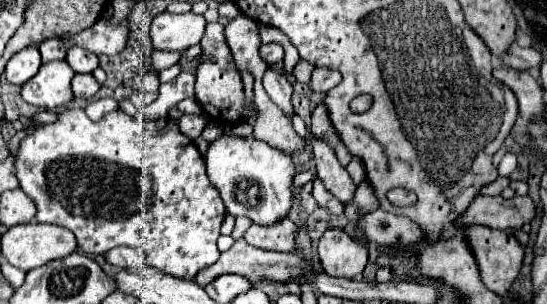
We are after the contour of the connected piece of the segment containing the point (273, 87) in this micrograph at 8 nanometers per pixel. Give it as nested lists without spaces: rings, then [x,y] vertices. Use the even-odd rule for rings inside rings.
[[[266,69],[264,73],[264,89],[268,93],[268,97],[284,111],[284,115],[288,119],[294,117],[294,107],[292,107],[292,85],[286,81],[284,75],[278,75],[270,69]]]

